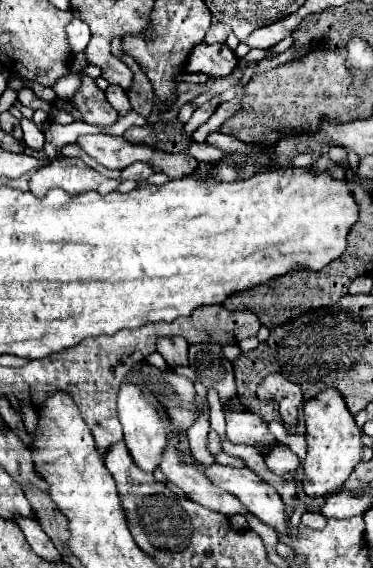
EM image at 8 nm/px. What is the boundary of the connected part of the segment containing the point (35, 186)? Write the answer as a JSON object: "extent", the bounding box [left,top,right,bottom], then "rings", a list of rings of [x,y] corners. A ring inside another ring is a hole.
{"extent":[30,157,120,197],"rings":[[[56,157],[48,165],[40,167],[30,179],[30,191],[36,197],[44,197],[48,189],[60,187],[70,195],[78,195],[84,191],[98,191],[98,193],[112,193],[120,185],[120,179],[108,179],[96,169],[88,167],[82,159],[72,157]],[[72,163],[72,165],[62,165]]]}

